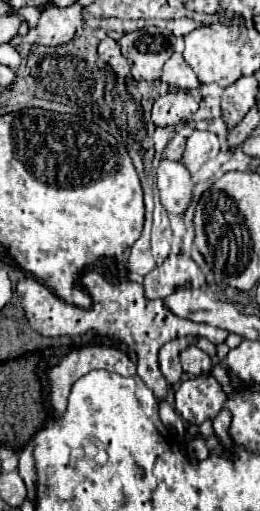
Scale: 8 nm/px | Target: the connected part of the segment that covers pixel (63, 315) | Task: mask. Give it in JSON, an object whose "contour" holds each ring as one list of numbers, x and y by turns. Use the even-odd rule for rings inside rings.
{"contour":[[89,270,81,276,81,286,93,300,93,306,89,310,79,308,75,304,67,304,53,290,49,290,43,282,35,280,33,276,19,280,17,294,21,296,21,306,25,310,29,326,43,336,65,336,65,334,79,336,79,334,85,334,87,330,97,330,101,336,119,338,121,342,125,342,129,348,133,348,137,352,137,356,139,356,137,358,137,376,143,378,145,384,153,390,157,402,167,398,167,380,159,370,159,358,157,358,159,348,165,342,169,342,177,336,197,334,197,336,209,338,213,344,221,344,229,336,229,332,223,328,215,328,209,324,197,324,197,322,175,316,161,298,147,300,143,294,145,292,143,284,129,280,122,281,121,284,111,284,101,274]]}

